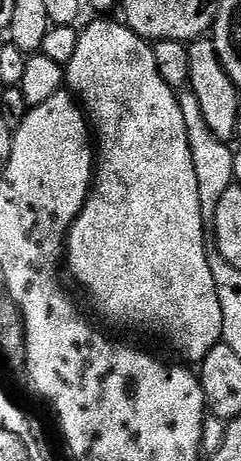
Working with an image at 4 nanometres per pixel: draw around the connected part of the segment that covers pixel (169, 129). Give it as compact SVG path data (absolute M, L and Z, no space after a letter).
M110 18L94 19L98 20L92 21L86 29L83 27L79 31L76 54L72 54L72 62L64 68L65 83L69 91L84 105L89 123L92 125L93 135L96 137L96 171L92 181L92 191L86 197L86 205L82 207L82 213L70 227L66 242L65 259L68 261L68 272L70 268L71 274L86 287L87 294L98 303L99 310L112 323L123 324L126 328L143 328L154 336L163 336L183 356L181 357L183 361L191 360L186 362L198 366L222 340L224 310L220 310L216 282L208 266L208 230L200 214L200 186L196 186L196 166L192 166L192 150L188 146L188 130L184 126L184 114L180 114L180 102L175 89L170 88L168 82L160 78L160 70L156 70L153 47L142 37L137 36L125 22L117 24L114 20L106 20Z

